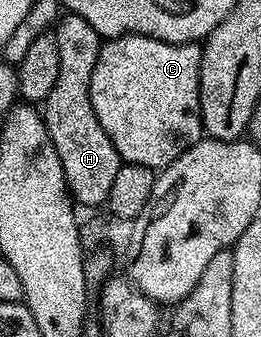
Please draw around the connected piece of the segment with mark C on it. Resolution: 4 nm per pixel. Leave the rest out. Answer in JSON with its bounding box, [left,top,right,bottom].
[89,35,204,171]

